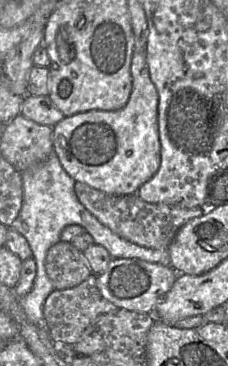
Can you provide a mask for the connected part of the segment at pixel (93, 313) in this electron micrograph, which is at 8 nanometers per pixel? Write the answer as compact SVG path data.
M92 273L79 285L64 290L54 290L46 298L44 302L44 326L54 342L63 342L68 345L75 344L85 329L97 317L118 309L101 294L97 286L97 276Z

